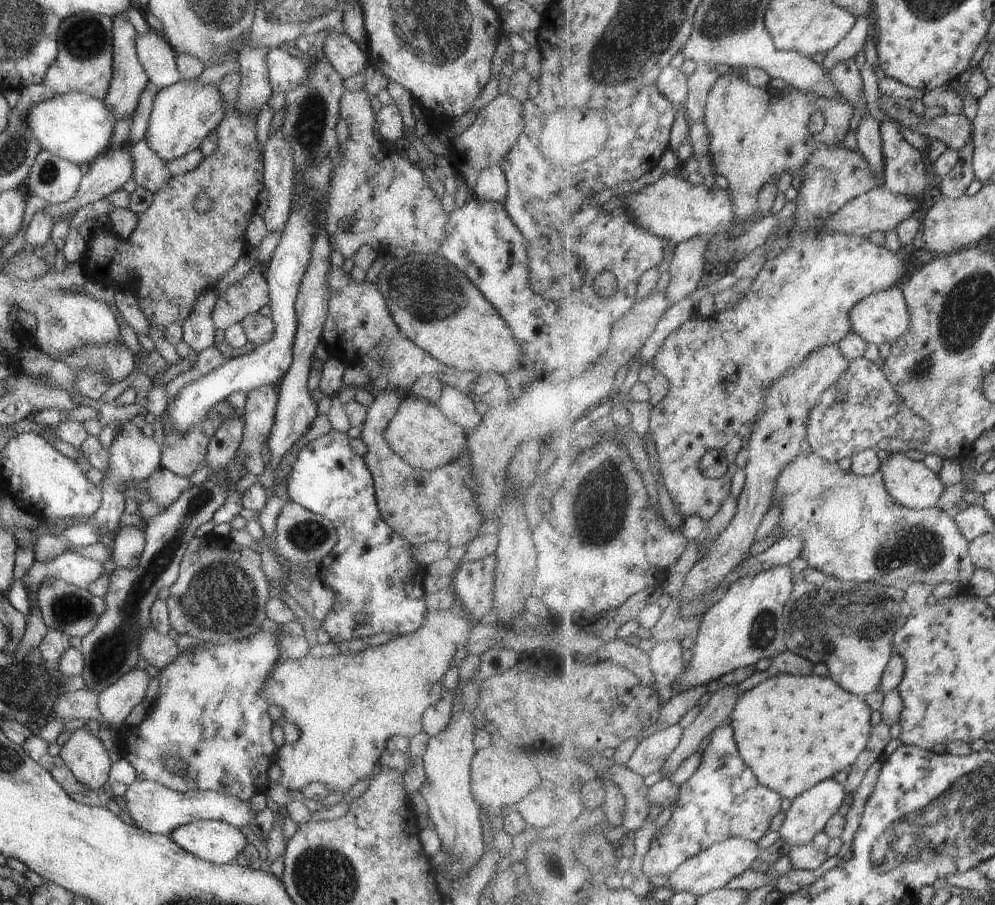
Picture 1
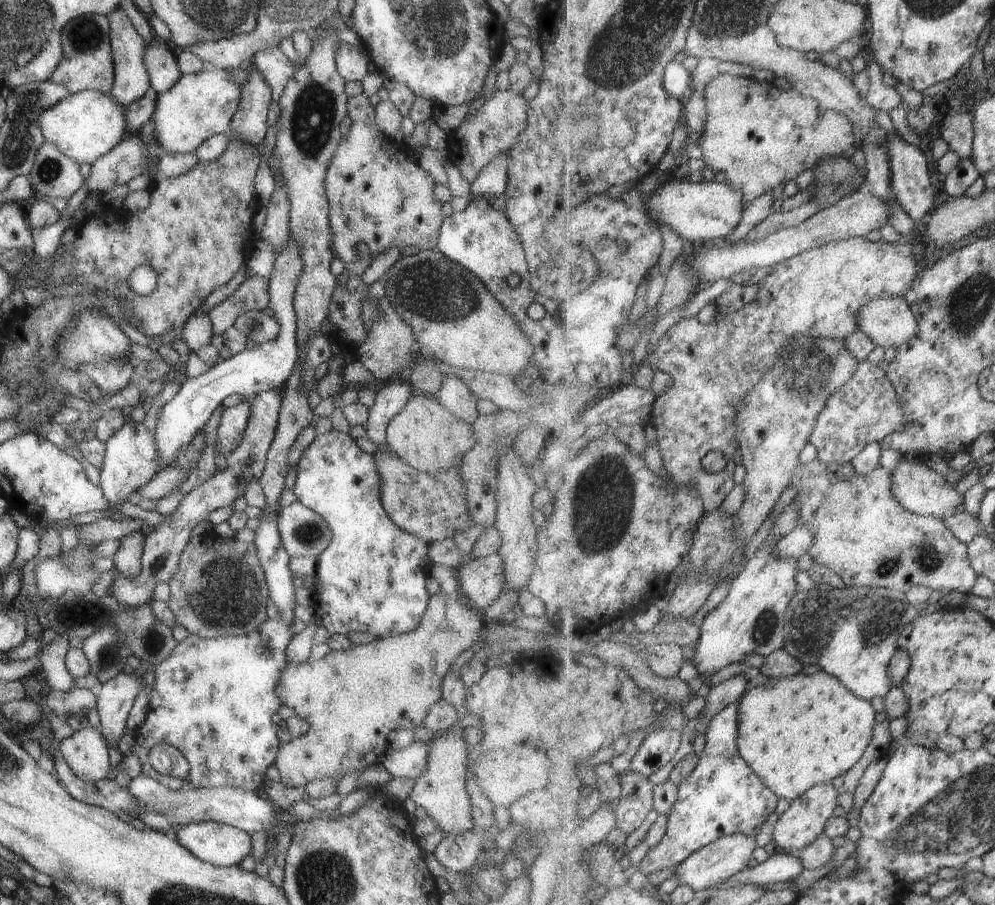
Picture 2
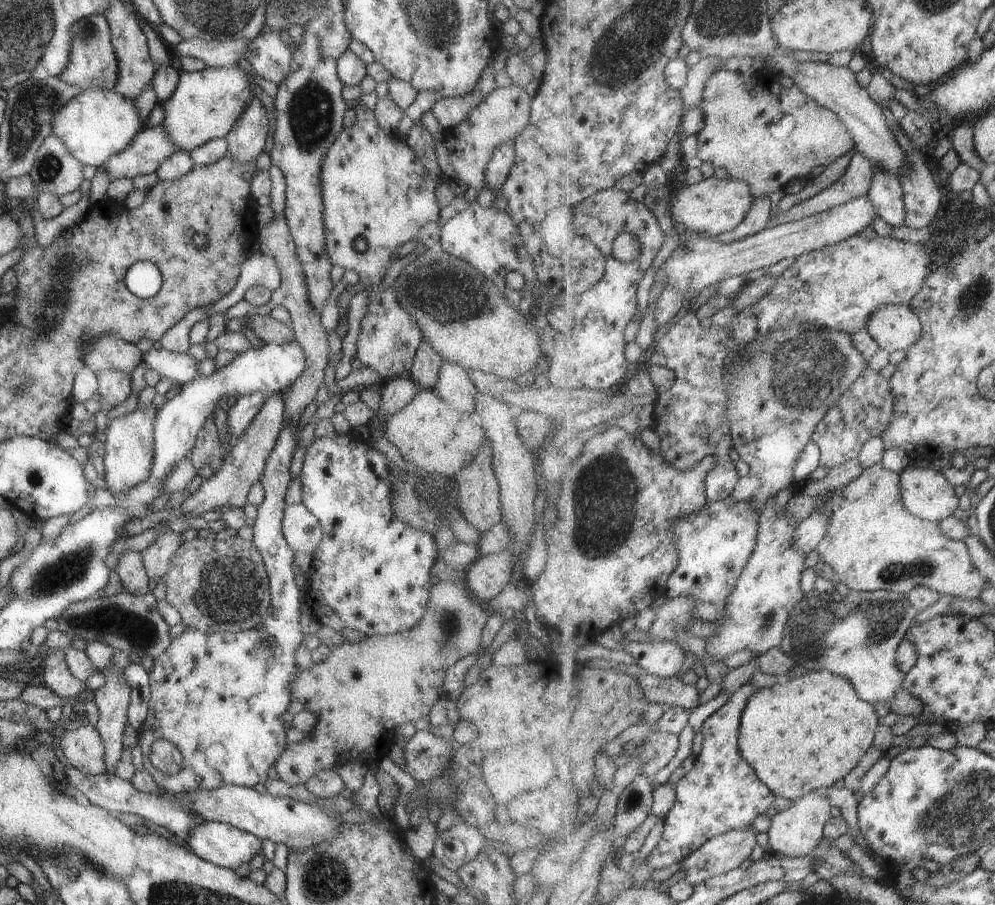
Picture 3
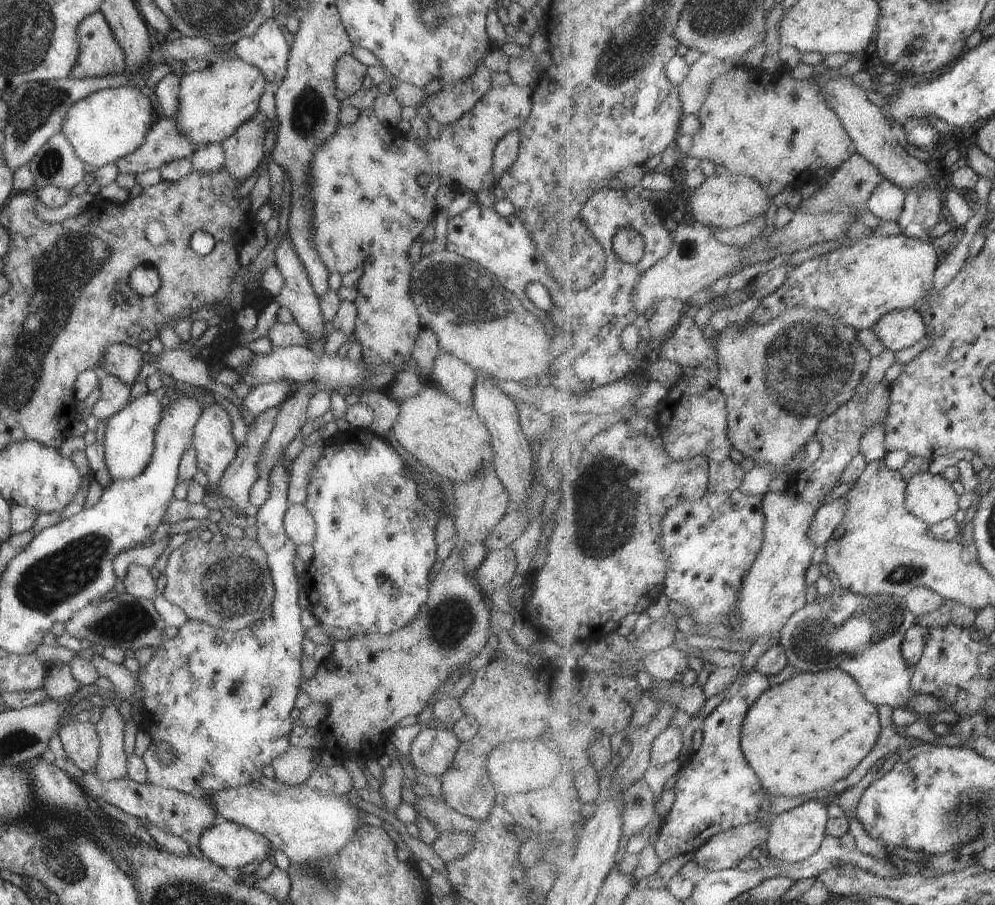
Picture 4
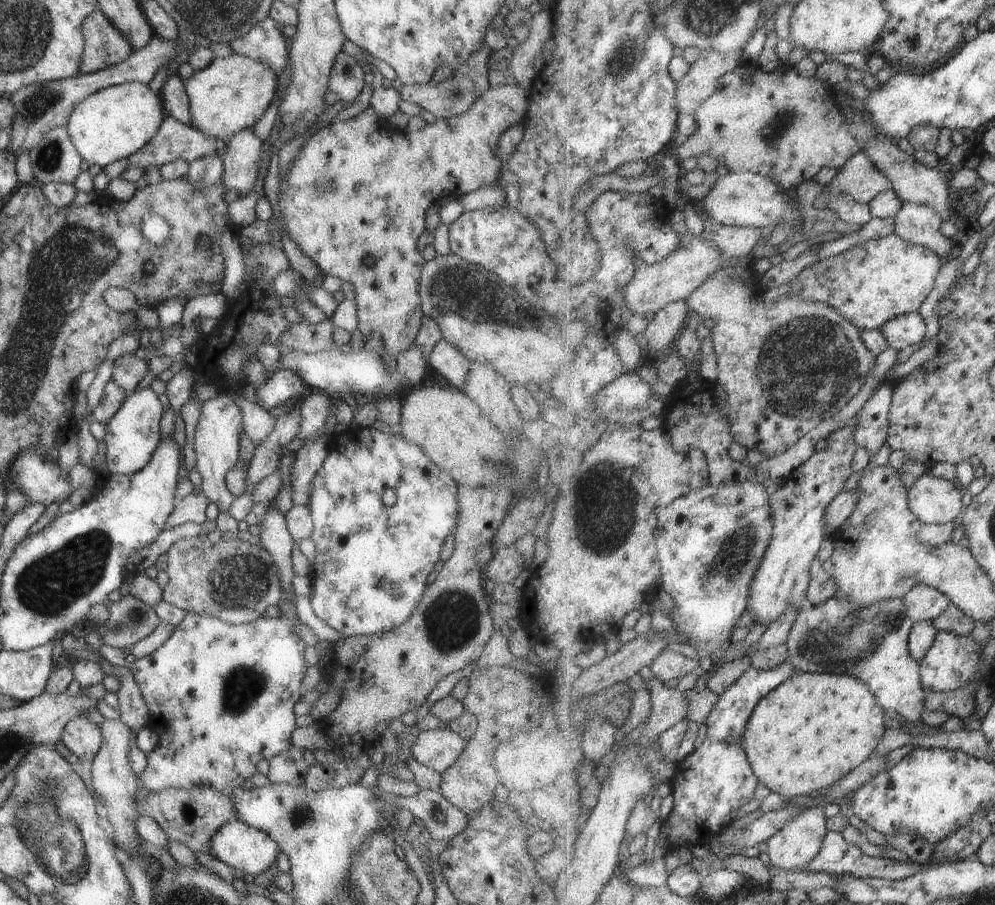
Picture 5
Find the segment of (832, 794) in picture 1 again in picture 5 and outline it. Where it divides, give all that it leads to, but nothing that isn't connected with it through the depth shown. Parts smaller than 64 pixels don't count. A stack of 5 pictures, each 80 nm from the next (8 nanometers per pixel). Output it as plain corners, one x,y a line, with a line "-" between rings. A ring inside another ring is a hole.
820,807
807,808
805,812
801,812
801,816
797,816
797,820
789,822
781,832
777,832
776,836
768,841
766,852
771,864
782,872
803,871
820,855
829,833
828,820
823,810

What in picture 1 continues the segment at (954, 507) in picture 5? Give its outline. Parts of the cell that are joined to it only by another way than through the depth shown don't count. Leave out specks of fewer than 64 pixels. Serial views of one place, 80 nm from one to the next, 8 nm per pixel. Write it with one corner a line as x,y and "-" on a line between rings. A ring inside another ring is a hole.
892,453
888,461
881,463
880,471
884,474
884,483
888,491
902,505
917,510
939,507
946,486
938,473
927,468
927,464
924,464
918,455

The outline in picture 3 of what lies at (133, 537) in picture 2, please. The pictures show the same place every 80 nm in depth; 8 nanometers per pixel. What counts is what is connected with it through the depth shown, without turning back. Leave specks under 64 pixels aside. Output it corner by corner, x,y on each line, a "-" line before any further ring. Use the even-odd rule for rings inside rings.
128,550
119,554
115,571
126,593
142,595
150,592
152,582
146,575
140,552

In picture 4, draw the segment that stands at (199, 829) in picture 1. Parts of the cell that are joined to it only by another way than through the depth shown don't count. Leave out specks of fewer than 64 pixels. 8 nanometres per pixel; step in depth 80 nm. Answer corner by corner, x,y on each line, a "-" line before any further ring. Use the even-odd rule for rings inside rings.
222,820
213,825
211,828
205,828
199,836
199,851
203,856
216,866
226,866
240,869
242,866
258,863
261,864
263,860
267,859
267,855
271,852
271,844
257,832
239,826
233,822

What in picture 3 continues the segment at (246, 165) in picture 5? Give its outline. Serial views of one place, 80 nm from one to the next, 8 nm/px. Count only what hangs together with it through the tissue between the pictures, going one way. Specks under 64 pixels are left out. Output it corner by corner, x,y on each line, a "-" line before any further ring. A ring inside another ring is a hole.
253,95
248,100
244,111
232,124
224,139
227,143
227,155
238,163
248,163
255,160
256,156
266,148
267,140
267,115
262,105

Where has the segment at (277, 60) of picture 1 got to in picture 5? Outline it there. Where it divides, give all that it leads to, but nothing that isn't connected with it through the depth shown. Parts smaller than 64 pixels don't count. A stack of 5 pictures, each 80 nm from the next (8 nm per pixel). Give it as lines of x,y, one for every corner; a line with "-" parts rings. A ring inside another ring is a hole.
267,16
227,44
237,55
265,62
279,77
288,58
288,42
279,34
277,25

